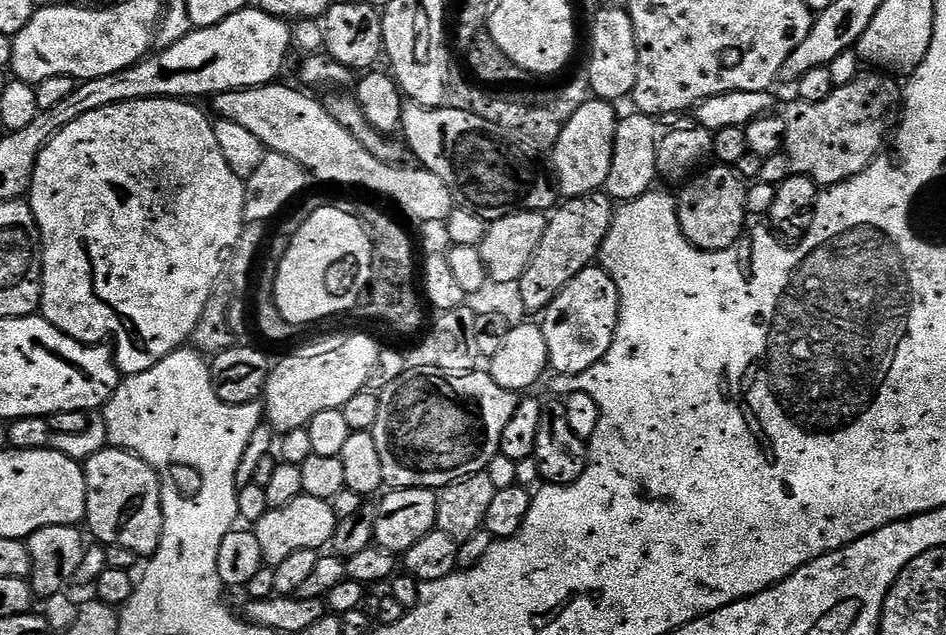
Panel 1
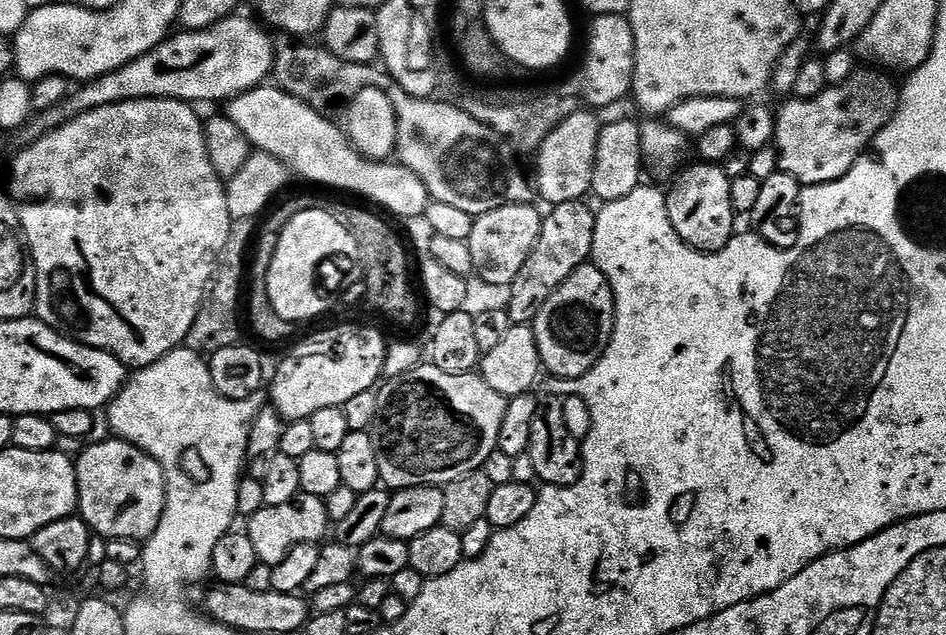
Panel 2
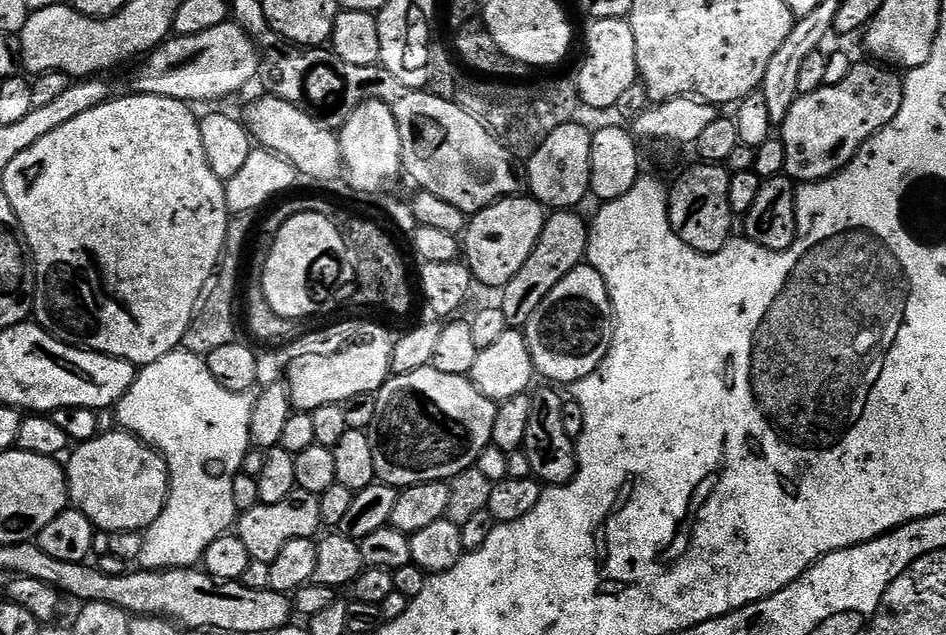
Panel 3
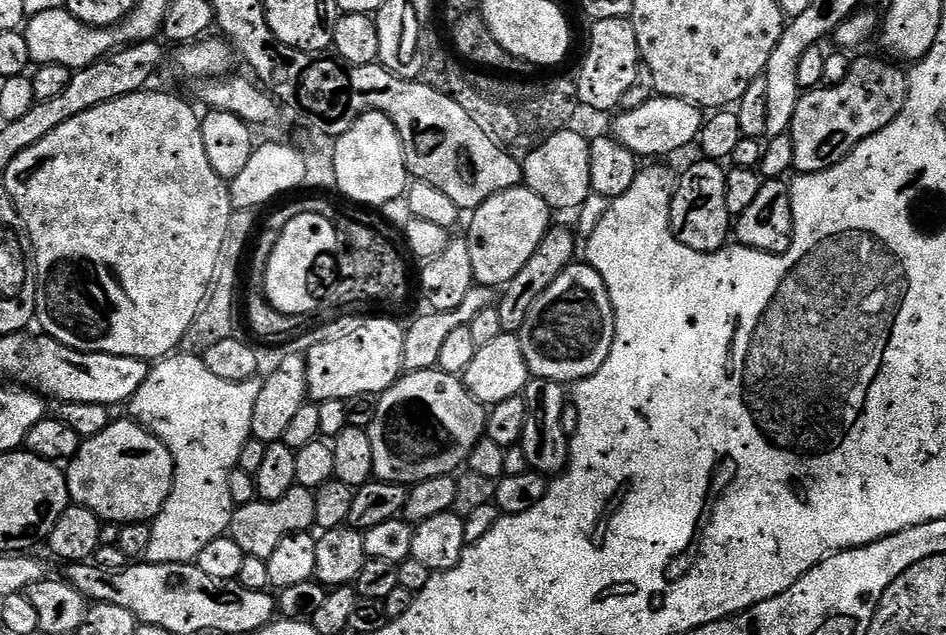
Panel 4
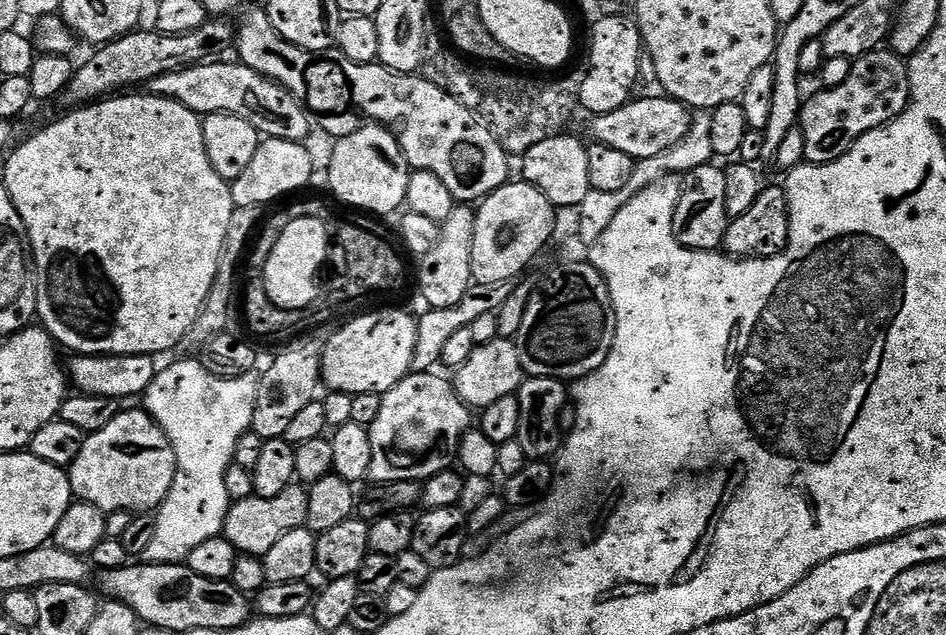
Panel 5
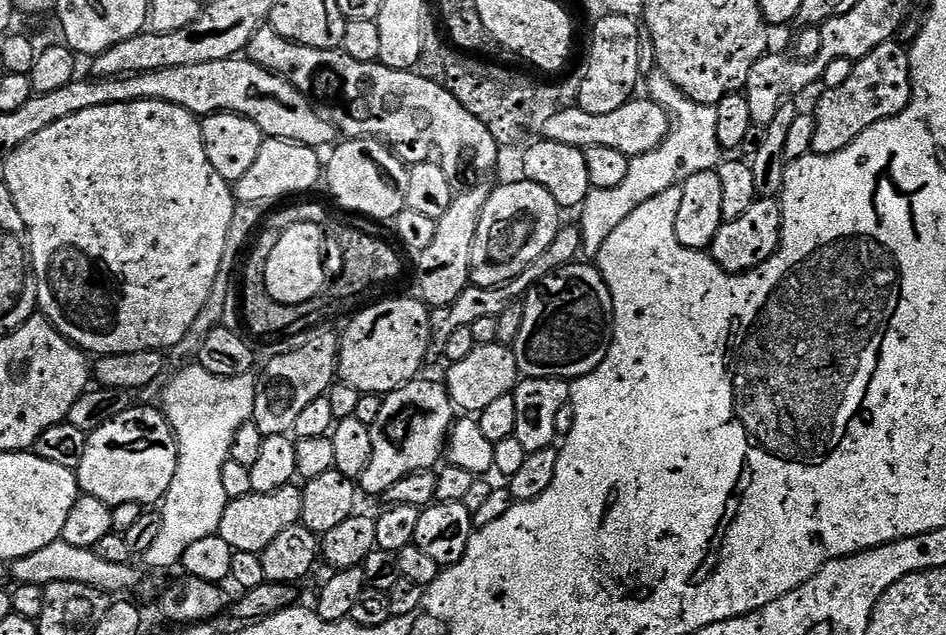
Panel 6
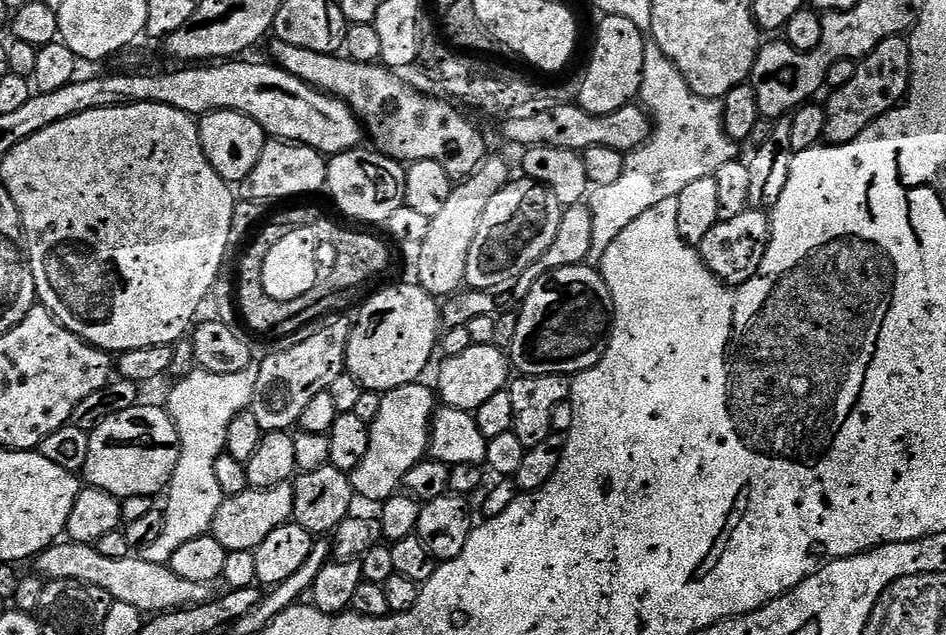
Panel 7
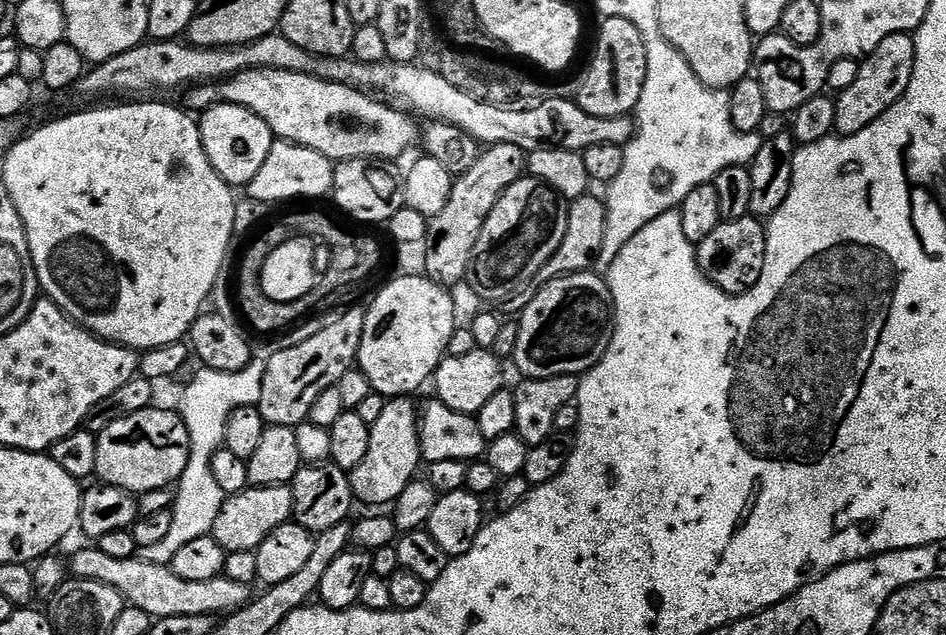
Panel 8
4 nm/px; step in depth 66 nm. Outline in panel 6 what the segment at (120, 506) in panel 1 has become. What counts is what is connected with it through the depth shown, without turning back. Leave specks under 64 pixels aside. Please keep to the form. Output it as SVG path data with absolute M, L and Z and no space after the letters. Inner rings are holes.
M139 406L126 409L118 418L110 418L106 426L91 432L86 455L74 469L83 495L102 498L113 506L122 502L159 505L170 490L177 470L178 442L170 422L159 407Z

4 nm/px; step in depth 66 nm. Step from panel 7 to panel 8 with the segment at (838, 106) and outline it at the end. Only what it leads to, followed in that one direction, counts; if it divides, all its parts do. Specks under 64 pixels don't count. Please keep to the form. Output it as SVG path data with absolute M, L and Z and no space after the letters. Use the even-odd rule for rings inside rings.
M907 32L890 34L861 63L858 78L854 78L851 86L846 86L836 97L836 132L842 136L858 134L858 130L866 130L874 118L882 118L894 102L906 94L910 86L910 74L914 74L914 42Z

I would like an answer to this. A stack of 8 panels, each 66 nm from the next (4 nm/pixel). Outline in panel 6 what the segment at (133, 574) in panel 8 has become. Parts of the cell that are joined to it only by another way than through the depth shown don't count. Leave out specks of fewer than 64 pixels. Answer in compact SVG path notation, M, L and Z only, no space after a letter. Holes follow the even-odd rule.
M65 540L50 542L50 546L42 546L42 550L34 550L34 554L26 554L26 558L11 561L10 576L16 584L53 584L54 582L82 582L82 586L94 586L94 590L105 594L132 594L128 592L144 592L151 586L152 580L136 568L135 563L117 566L98 558L98 554L90 548L70 546Z

